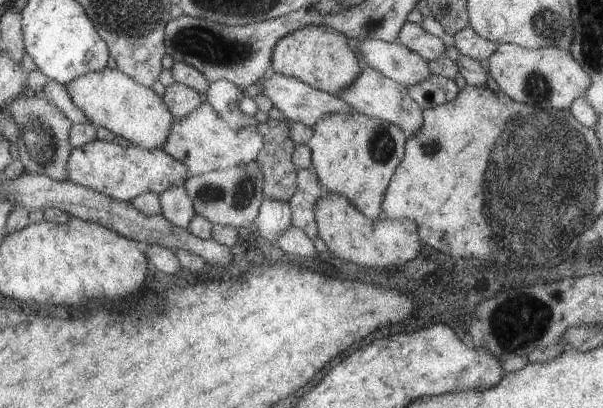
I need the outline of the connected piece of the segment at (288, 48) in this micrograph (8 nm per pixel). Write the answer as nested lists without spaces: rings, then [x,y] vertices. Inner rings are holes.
[[[306,26],[282,36],[272,52],[271,70],[332,95],[350,86],[361,72],[360,62],[348,45],[348,36],[326,26]]]

